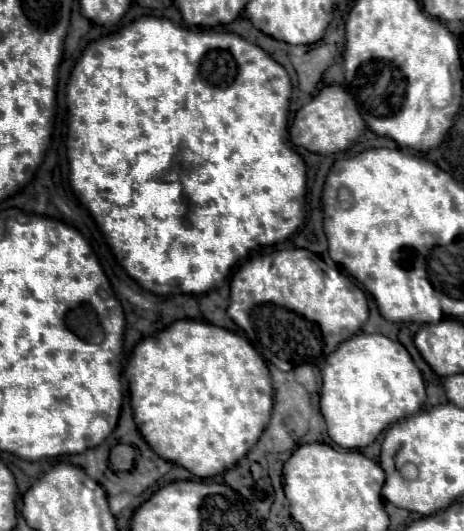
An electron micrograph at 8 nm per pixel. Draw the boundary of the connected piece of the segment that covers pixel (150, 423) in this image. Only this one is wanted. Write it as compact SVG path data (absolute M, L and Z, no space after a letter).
M177 320L157 336L141 340L125 370L135 424L153 452L187 468L199 478L231 470L255 446L273 408L269 370L255 348L241 335L201 320Z

